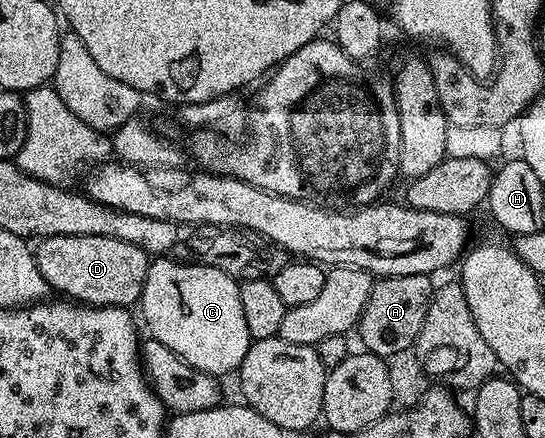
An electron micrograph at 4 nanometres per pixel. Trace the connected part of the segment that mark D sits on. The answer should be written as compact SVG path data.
M50 236L39 239L34 250L38 272L47 280L57 295L85 306L123 306L132 308L140 301L140 293L146 284L146 272L150 256L134 244L114 240L110 236Z

